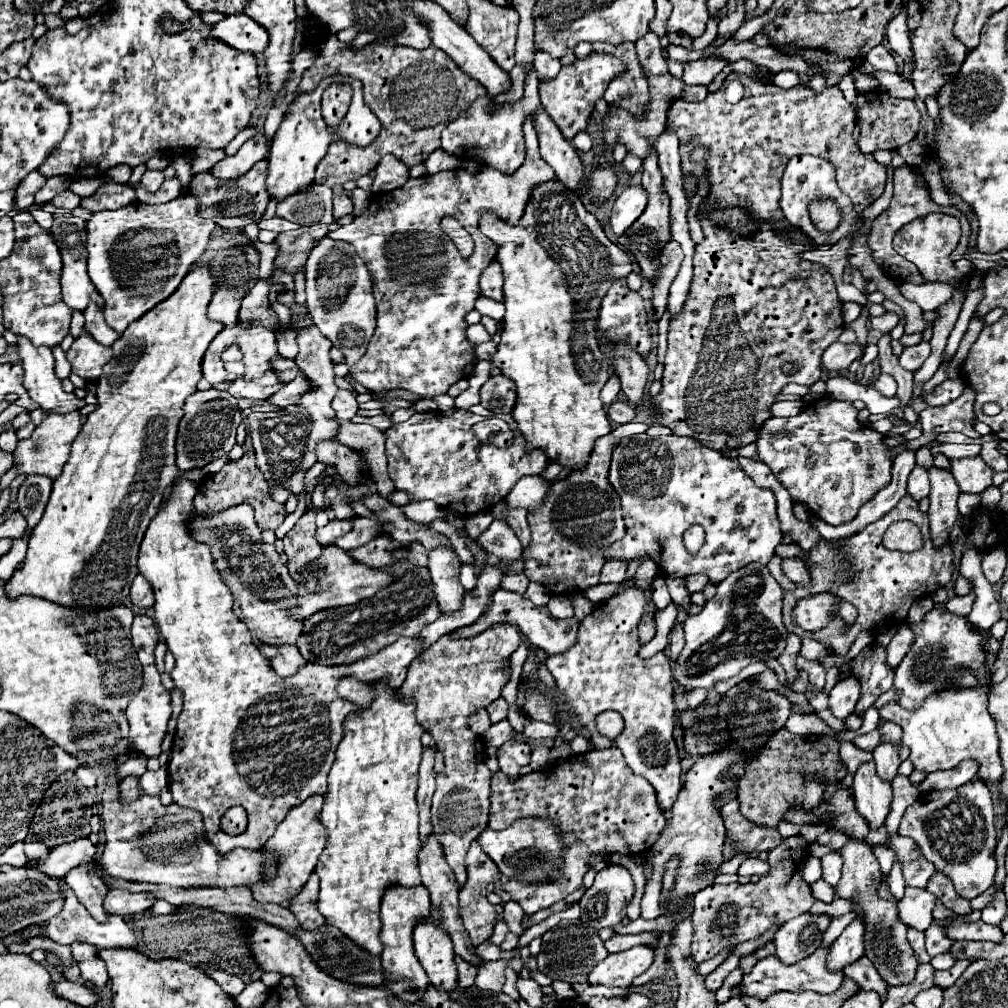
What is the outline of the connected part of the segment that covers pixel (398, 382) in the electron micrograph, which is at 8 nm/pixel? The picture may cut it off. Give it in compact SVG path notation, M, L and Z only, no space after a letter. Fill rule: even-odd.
M528 116L524 122L524 138L526 138L526 160L512 176L496 172L494 168L482 168L478 174L470 174L462 168L456 168L438 172L434 176L410 178L402 188L378 194L366 208L366 212L356 216L352 224L342 226L328 234L330 238L350 242L356 248L356 254L364 260L374 282L374 298L378 306L376 330L368 344L366 354L350 370L354 380L366 386L374 396L380 396L382 392L392 388L404 388L422 398L434 398L438 394L446 394L446 390L460 378L470 376L474 364L478 362L478 356L476 346L470 344L470 340L466 338L468 324L464 316L470 310L474 310L476 298L480 296L478 280L486 270L486 266L496 256L494 242L482 236L478 230L478 218L484 210L494 210L494 213L506 222L510 224L518 222L530 198L530 190L544 180L556 178L552 168L538 154L538 136L532 116ZM444 216L474 218L474 224L466 226L466 230L472 234L474 240L474 252L470 258L462 258L458 248L454 248L454 242L442 232L440 222Z

